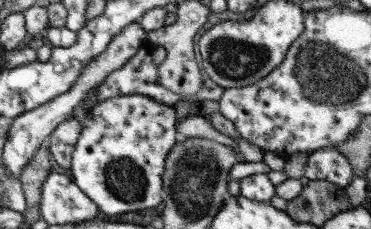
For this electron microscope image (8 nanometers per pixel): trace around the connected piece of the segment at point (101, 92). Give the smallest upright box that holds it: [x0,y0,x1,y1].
[97,41,180,106]

